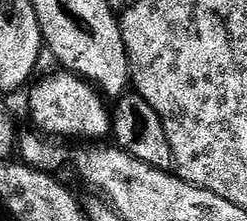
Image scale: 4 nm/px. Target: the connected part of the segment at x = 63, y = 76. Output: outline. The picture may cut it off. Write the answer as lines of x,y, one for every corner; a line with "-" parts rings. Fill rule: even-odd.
53,71
35,85
28,90
29,113
40,132
54,139
82,137
85,143
97,143
105,139
101,137
110,136
111,109
101,90
92,81
76,77
68,71

